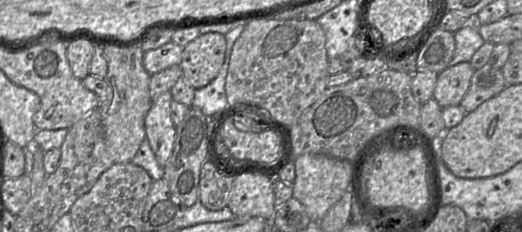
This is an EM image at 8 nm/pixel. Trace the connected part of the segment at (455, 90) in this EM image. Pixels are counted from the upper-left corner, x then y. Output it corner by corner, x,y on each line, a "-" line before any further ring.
461,62
454,66
448,66
438,73
433,98
442,108
460,105
470,87
474,72
475,69
470,62

